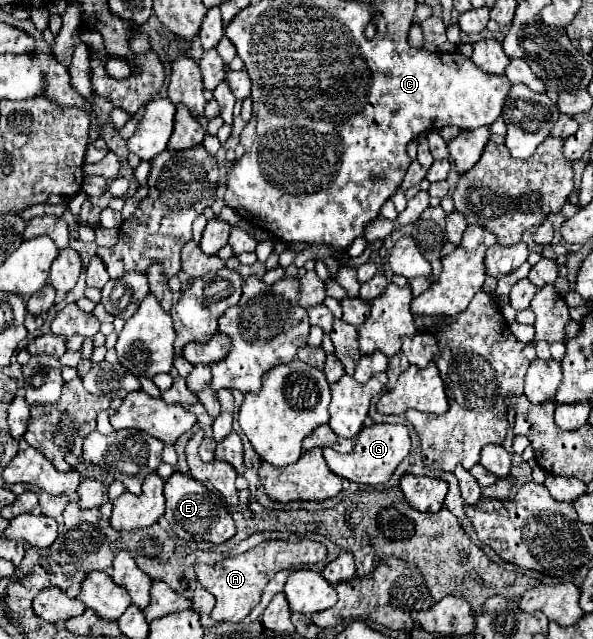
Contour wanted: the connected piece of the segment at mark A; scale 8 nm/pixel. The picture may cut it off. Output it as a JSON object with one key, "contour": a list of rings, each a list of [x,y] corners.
{"contour":[[[302,539],[298,543],[264,541],[242,555],[228,557],[228,559],[220,561],[216,567],[194,565],[194,569],[196,569],[198,581],[202,583],[202,587],[216,597],[216,605],[214,605],[210,617],[214,621],[238,623],[258,605],[262,589],[280,569],[292,569],[292,567],[304,565],[304,563],[318,563],[322,559],[326,559],[326,547],[322,543],[316,543],[316,541],[306,541],[306,539]]]}

